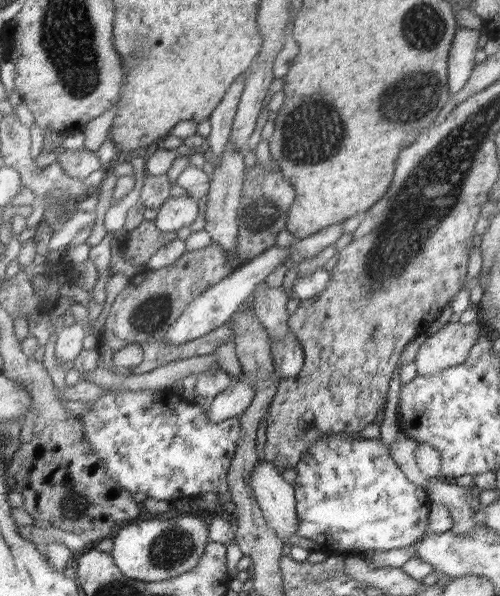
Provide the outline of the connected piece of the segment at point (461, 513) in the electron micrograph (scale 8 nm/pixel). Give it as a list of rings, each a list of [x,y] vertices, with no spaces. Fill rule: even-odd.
[[[436,477],[422,487],[431,503],[439,503],[448,509],[450,517],[453,517],[453,528],[450,531],[455,534],[464,536],[465,533],[484,524],[476,523],[472,518],[474,510],[470,508],[470,501],[467,498],[467,493],[472,486],[460,486],[451,480]]]

